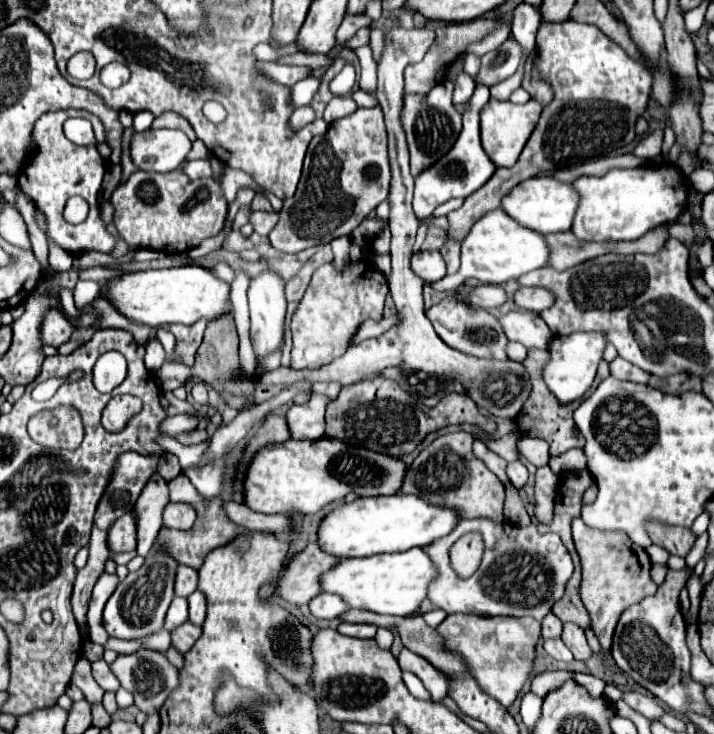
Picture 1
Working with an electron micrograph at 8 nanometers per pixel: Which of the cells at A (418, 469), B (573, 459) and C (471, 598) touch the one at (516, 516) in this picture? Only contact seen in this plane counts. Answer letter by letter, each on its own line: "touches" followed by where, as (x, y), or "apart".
A: touches (504, 500)
B: apart
C: touches (516, 524)

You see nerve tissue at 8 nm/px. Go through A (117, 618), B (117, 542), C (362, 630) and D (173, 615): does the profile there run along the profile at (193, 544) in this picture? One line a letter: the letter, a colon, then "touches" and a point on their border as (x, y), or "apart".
A: touches (169, 552)
B: apart
C: apart
D: apart

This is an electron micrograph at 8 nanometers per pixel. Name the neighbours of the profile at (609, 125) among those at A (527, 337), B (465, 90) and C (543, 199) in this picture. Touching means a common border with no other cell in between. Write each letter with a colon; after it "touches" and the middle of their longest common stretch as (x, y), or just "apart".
A: apart
B: apart
C: touches (519, 183)

